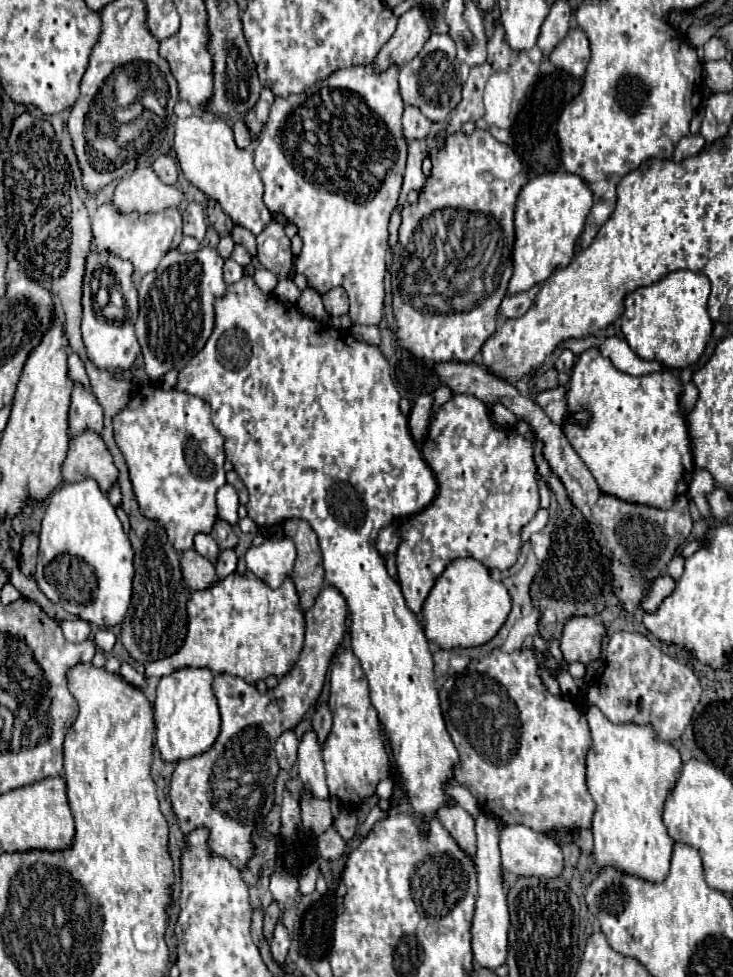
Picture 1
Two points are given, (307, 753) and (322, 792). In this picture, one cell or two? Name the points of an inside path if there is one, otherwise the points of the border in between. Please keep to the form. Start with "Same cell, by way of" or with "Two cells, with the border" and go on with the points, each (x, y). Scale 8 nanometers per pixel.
Same cell, by way of (314, 782)

